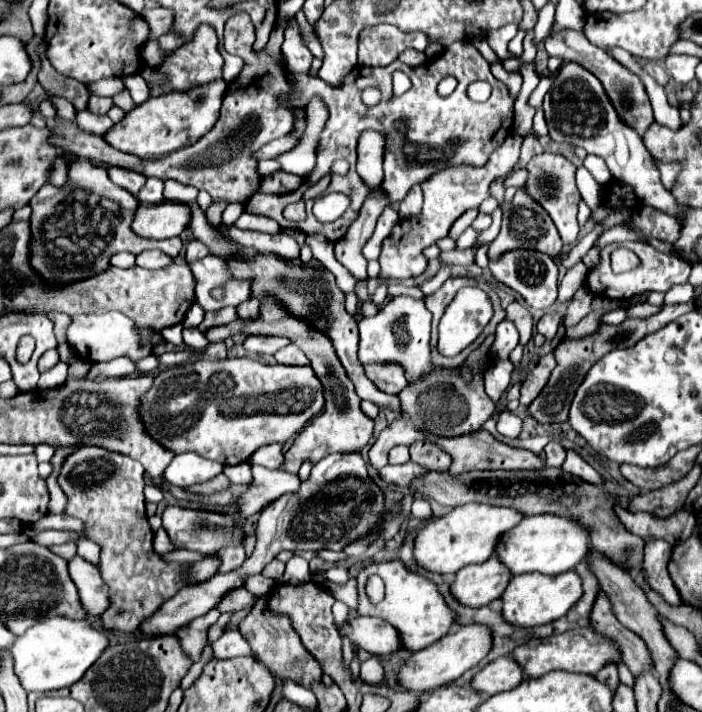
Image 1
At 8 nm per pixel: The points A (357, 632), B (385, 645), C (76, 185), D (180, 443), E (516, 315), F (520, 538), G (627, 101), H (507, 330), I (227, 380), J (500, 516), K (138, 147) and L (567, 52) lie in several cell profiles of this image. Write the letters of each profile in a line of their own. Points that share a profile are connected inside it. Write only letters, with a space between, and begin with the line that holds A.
A B
C
D I
E
F
G L
H
J
K

